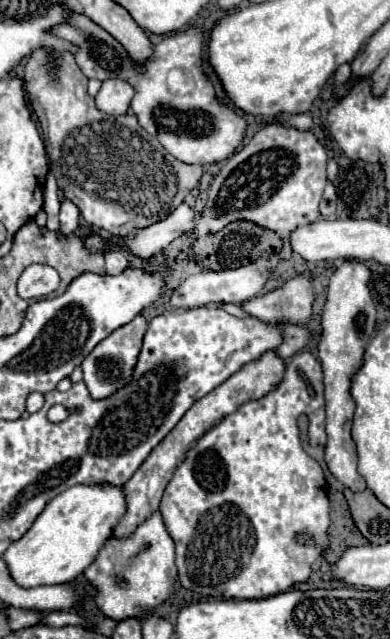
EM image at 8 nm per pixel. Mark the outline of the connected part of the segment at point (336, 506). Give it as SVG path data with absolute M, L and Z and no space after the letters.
M329 491L329 501L331 501L331 521L333 523L329 529L331 547L325 553L325 559L329 565L335 565L349 547L365 545L369 541L355 527L349 507L347 507L347 501L343 497L343 491Z

